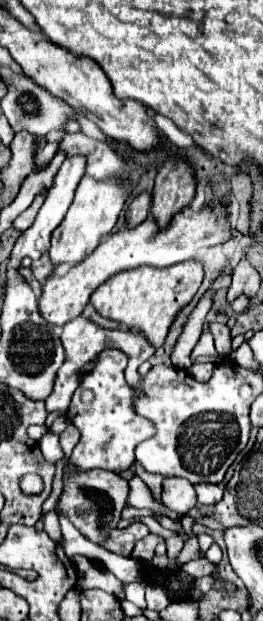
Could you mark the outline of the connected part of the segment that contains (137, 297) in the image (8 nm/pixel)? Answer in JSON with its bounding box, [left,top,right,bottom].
[90,259,204,349]

